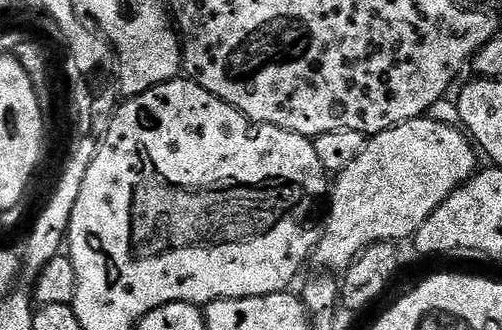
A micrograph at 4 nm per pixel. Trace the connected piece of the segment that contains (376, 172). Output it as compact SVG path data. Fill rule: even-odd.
M418 118L416 120L409 120L405 124L399 124L396 128L388 128L387 131L381 132L378 136L370 136L366 139L365 149L363 154L359 154L359 158L355 158L355 162L351 162L351 166L347 166L347 170L343 170L332 181L331 195L327 200L327 215L323 220L323 235L321 241L317 243L315 249L315 260L322 264L320 266L325 270L344 270L353 263L353 259L357 257L365 249L370 248L373 244L380 244L382 242L402 242L408 238L416 237L417 231L423 226L423 222L427 222L427 218L431 218L431 214L437 207L443 203L446 198L461 187L473 177L474 172L478 171L479 163L477 164L477 156L479 160L479 152L475 147L472 139L460 127L452 124L444 124L438 120L431 120L428 118Z

